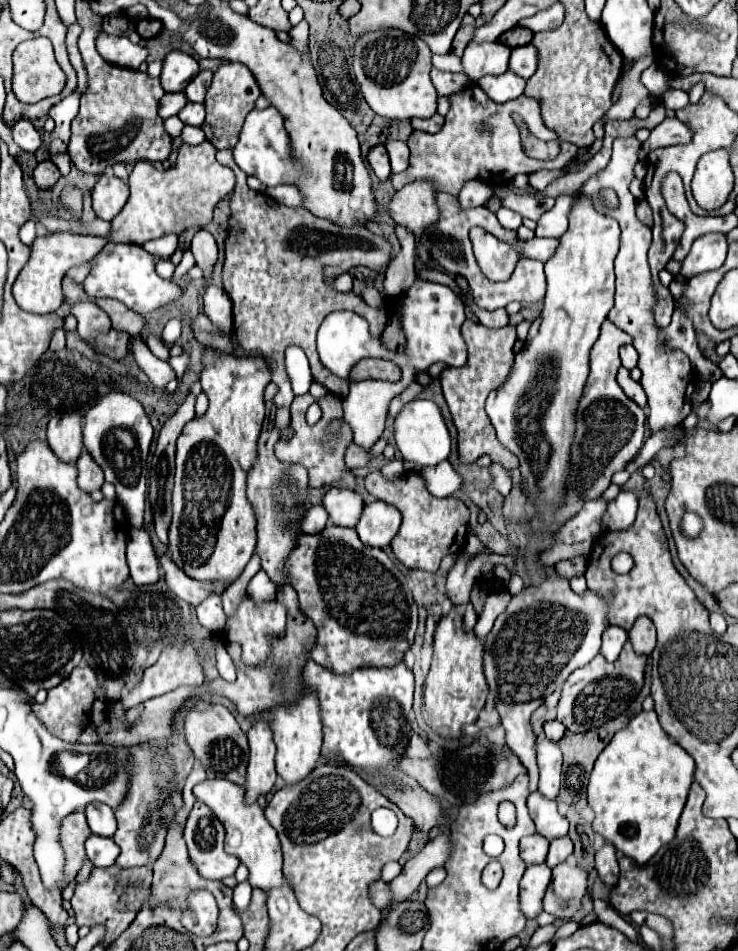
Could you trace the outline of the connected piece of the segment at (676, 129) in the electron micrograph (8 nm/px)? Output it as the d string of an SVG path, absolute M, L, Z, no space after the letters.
M665 119L661 125L657 125L649 139L643 143L643 151L645 153L651 153L655 149L661 149L661 147L669 147L669 145L681 145L681 143L689 143L691 141L691 129L681 123L679 119Z

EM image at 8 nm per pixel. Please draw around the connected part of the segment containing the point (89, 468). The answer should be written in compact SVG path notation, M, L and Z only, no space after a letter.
M83 451L83 453L79 455L79 459L77 459L75 465L77 465L77 471L79 471L77 483L79 483L79 487L81 487L83 491L91 493L91 491L95 491L95 489L101 489L101 485L103 485L103 471L101 471L101 467L95 463L95 459L91 459L91 455L89 455L87 451Z

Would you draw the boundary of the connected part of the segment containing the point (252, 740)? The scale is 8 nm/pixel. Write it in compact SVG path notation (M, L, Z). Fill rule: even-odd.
M257 719L255 725L247 733L249 737L249 765L247 765L247 781L245 803L255 803L259 795L267 795L275 785L275 743L271 739L271 729L263 719Z

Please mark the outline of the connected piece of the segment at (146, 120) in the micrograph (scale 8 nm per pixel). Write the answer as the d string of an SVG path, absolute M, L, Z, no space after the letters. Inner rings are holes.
M89 25L83 27L81 37L79 37L79 51L83 55L83 63L87 69L89 77L89 89L81 97L81 109L77 117L71 123L71 141L69 141L69 157L73 165L81 173L91 173L91 175L103 175L107 167L113 167L115 163L137 163L137 161L165 161L171 153L171 137L163 129L163 119L157 115L157 105L159 99L165 95L159 79L151 79L147 73L133 71L133 69L123 69L117 65L107 63L97 47L97 35L101 33L101 25Z

